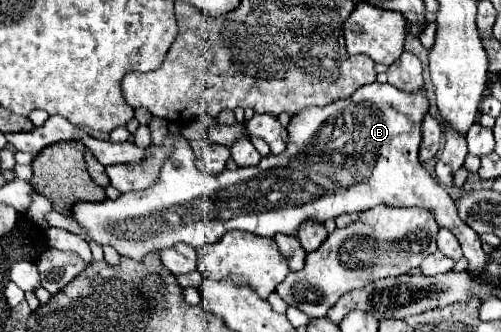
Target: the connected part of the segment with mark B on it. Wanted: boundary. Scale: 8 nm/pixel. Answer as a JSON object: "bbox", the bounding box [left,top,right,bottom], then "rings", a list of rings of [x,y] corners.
{"bbox":[73,83,485,273],"rings":[[[369,83],[359,87],[349,99],[333,101],[325,107],[309,107],[291,117],[287,125],[289,141],[281,155],[263,157],[255,167],[237,167],[235,171],[225,169],[217,175],[201,173],[195,165],[195,155],[189,141],[175,133],[173,153],[163,163],[159,179],[145,191],[125,193],[119,199],[105,199],[101,203],[77,203],[73,207],[73,217],[91,235],[91,241],[99,245],[113,245],[121,255],[135,261],[143,259],[151,251],[161,251],[177,243],[191,245],[195,249],[219,241],[227,231],[241,229],[261,237],[275,237],[277,233],[297,235],[299,225],[305,219],[317,219],[325,223],[343,213],[355,213],[373,209],[373,205],[393,205],[393,207],[421,207],[433,213],[439,227],[449,229],[461,243],[463,255],[469,259],[469,271],[481,273],[485,265],[485,253],[481,249],[479,235],[461,221],[457,215],[457,205],[449,193],[437,183],[435,177],[419,163],[419,143],[421,143],[421,121],[429,111],[429,99],[423,93],[401,93],[401,89],[385,83]]]}

